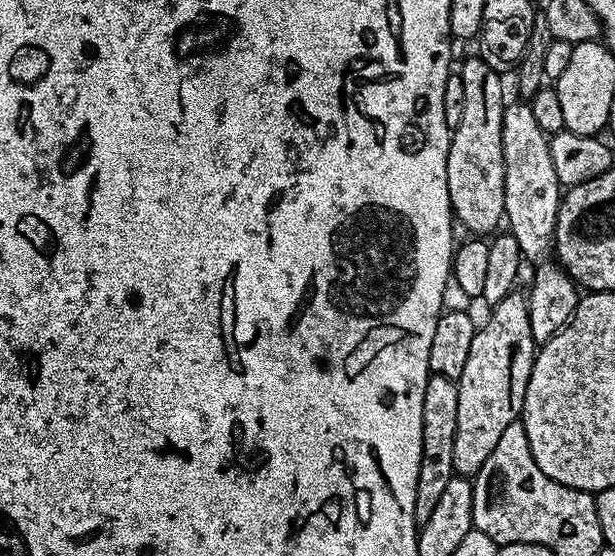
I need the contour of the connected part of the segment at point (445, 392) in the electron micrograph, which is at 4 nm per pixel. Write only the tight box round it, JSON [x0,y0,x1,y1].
[414,373,460,524]

